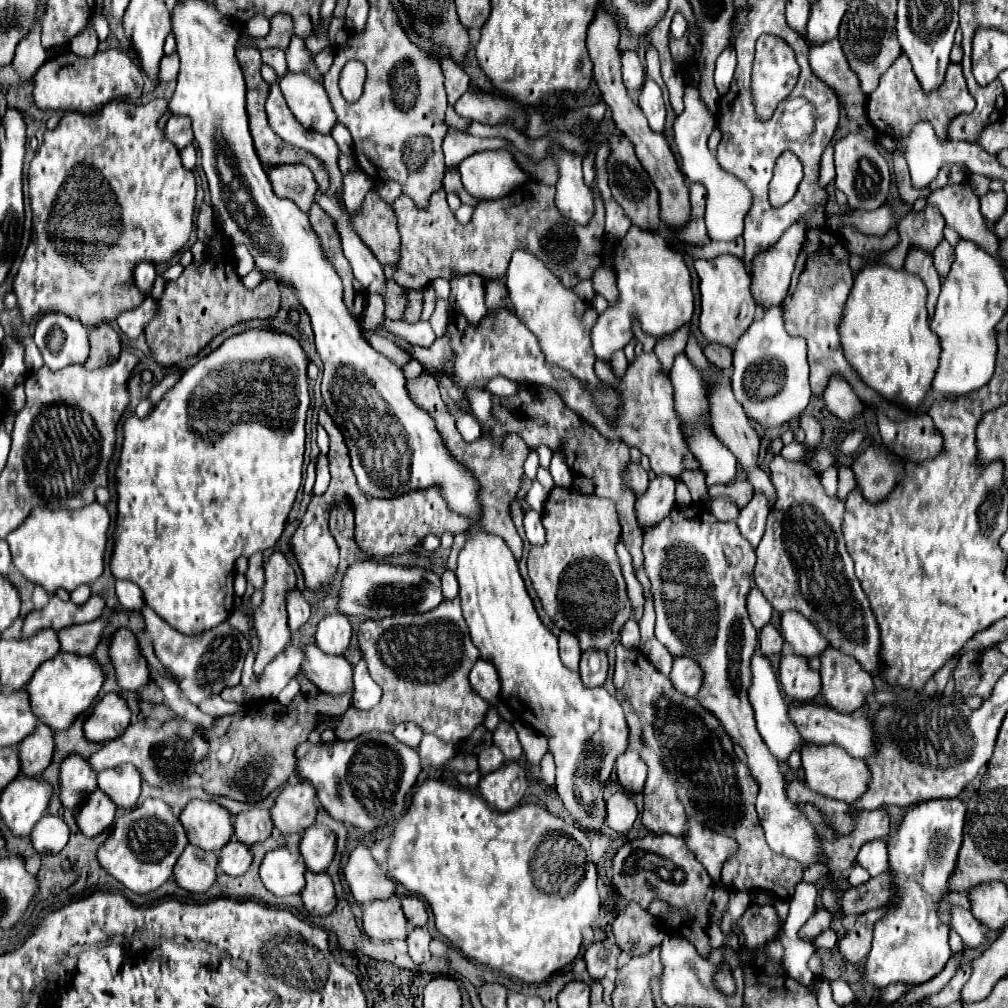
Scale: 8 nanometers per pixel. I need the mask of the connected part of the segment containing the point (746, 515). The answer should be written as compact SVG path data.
M754 494L754 498L748 502L748 506L744 506L744 508L740 510L740 516L738 516L738 520L736 520L742 536L744 536L754 548L758 546L760 538L764 536L768 512L770 512L770 508L768 508L768 498Z

